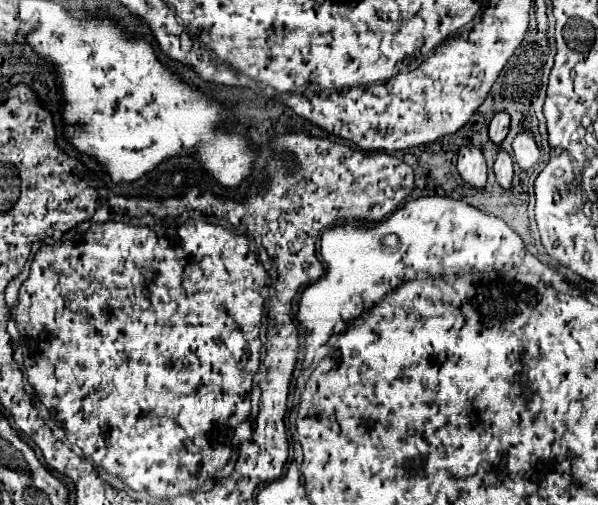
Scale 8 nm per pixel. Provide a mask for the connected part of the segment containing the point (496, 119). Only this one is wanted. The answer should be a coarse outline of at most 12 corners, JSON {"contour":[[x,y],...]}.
{"contour":[[506,111],[494,113],[490,121],[490,139],[502,143],[510,127]]}

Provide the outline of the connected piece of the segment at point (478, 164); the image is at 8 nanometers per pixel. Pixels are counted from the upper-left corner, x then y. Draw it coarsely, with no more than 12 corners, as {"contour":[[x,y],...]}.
{"contour":[[460,147],[458,173],[484,187],[486,161],[478,147]]}

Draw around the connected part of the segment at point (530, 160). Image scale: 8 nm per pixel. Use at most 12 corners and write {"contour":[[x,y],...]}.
{"contour":[[530,131],[514,139],[514,159],[528,171],[540,161],[540,149]]}

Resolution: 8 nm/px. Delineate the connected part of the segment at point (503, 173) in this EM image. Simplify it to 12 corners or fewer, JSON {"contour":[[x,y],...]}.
{"contour":[[504,149],[496,155],[494,173],[504,189],[510,189],[514,169]]}

